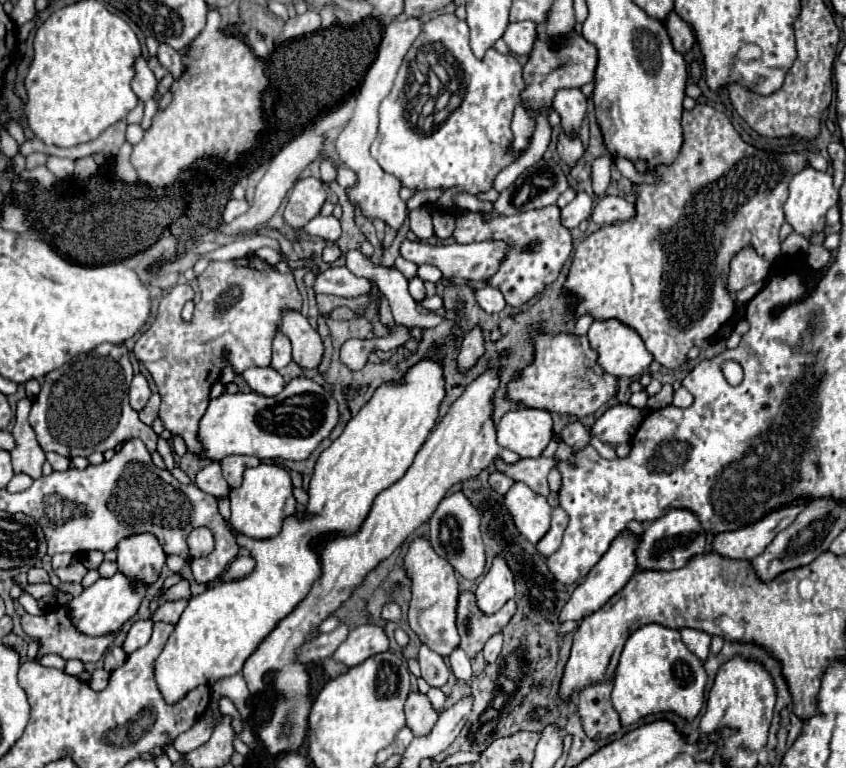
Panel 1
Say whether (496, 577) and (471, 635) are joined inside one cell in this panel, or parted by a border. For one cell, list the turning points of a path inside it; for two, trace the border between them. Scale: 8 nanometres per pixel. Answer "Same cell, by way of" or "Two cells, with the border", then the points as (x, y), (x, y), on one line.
Two cells, with the border (474, 594), (478, 609), (487, 616), (494, 615), (509, 600), (514, 600)

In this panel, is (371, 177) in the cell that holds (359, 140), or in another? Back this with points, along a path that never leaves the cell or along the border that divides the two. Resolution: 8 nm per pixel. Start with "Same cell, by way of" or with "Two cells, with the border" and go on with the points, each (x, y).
Same cell, by way of (362, 162)

